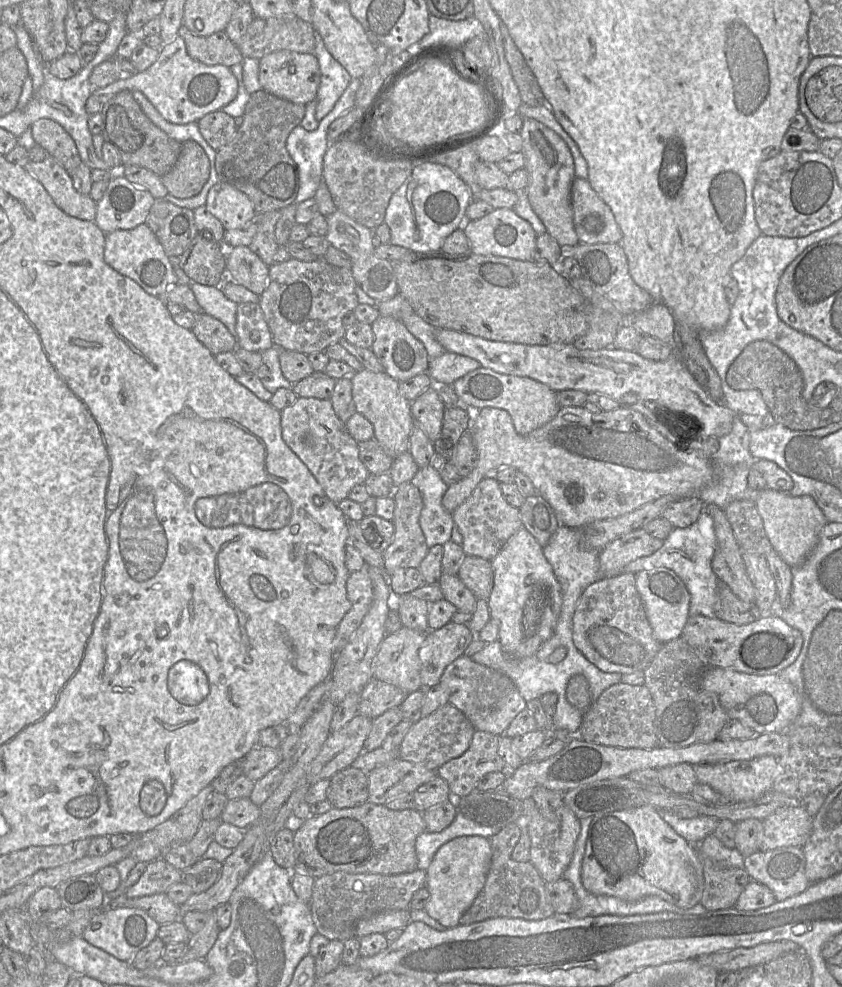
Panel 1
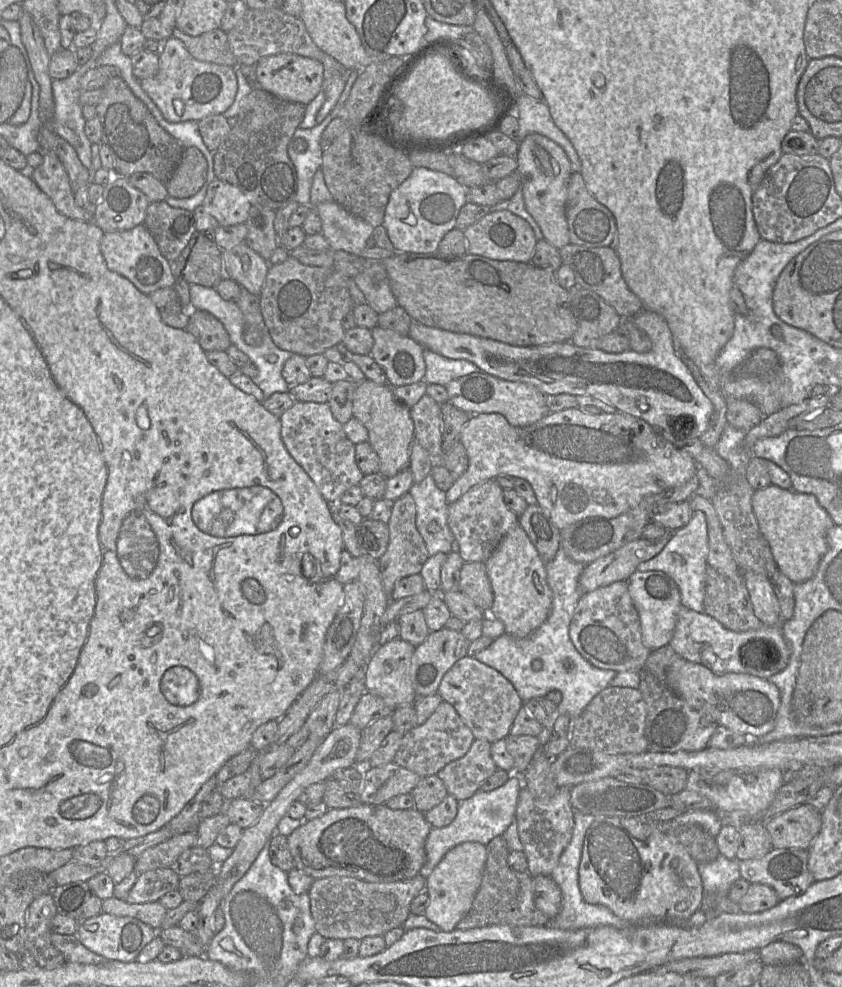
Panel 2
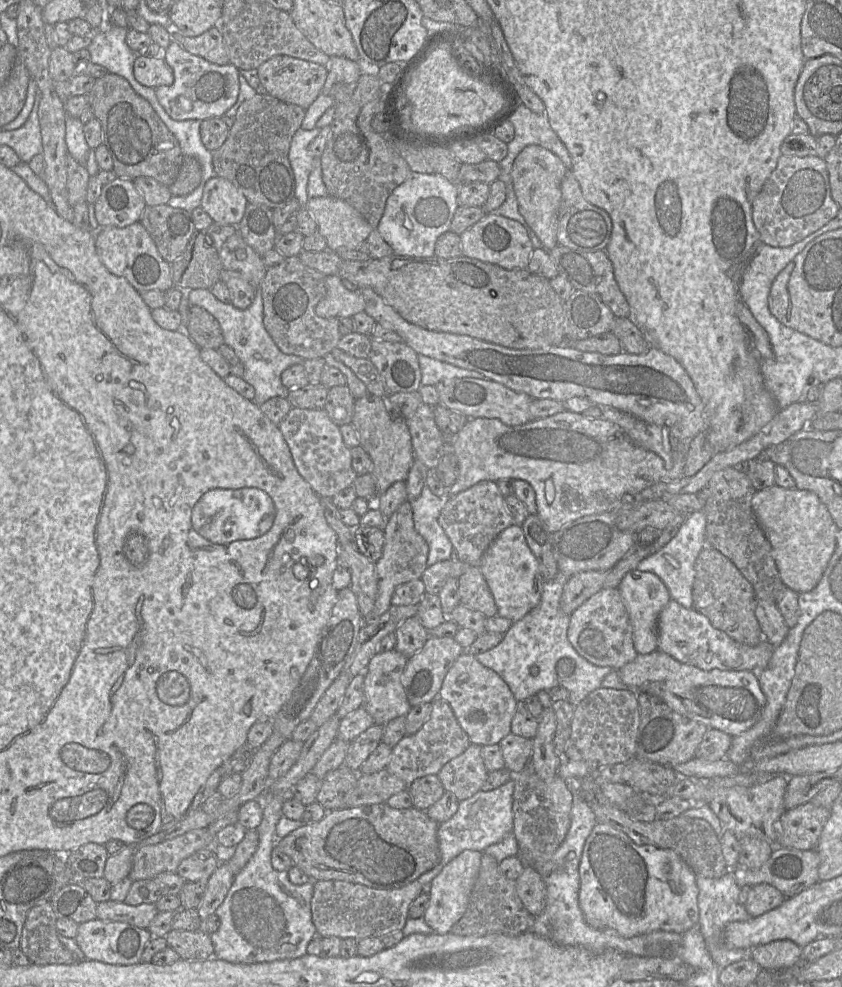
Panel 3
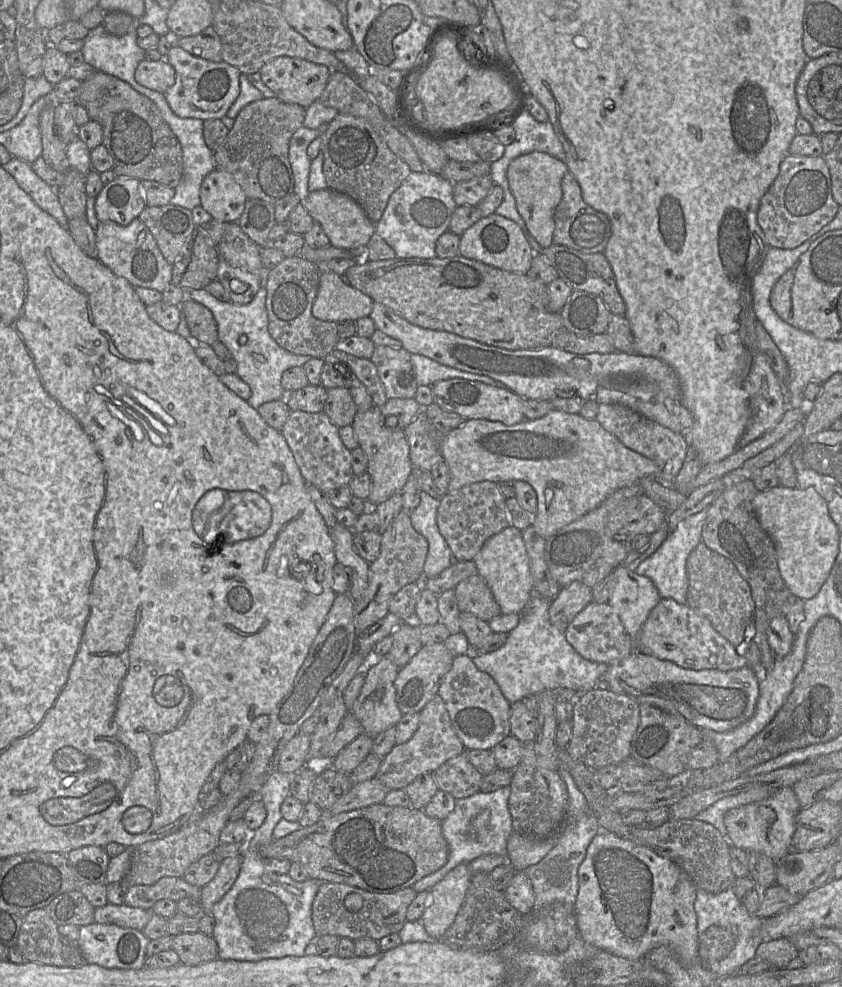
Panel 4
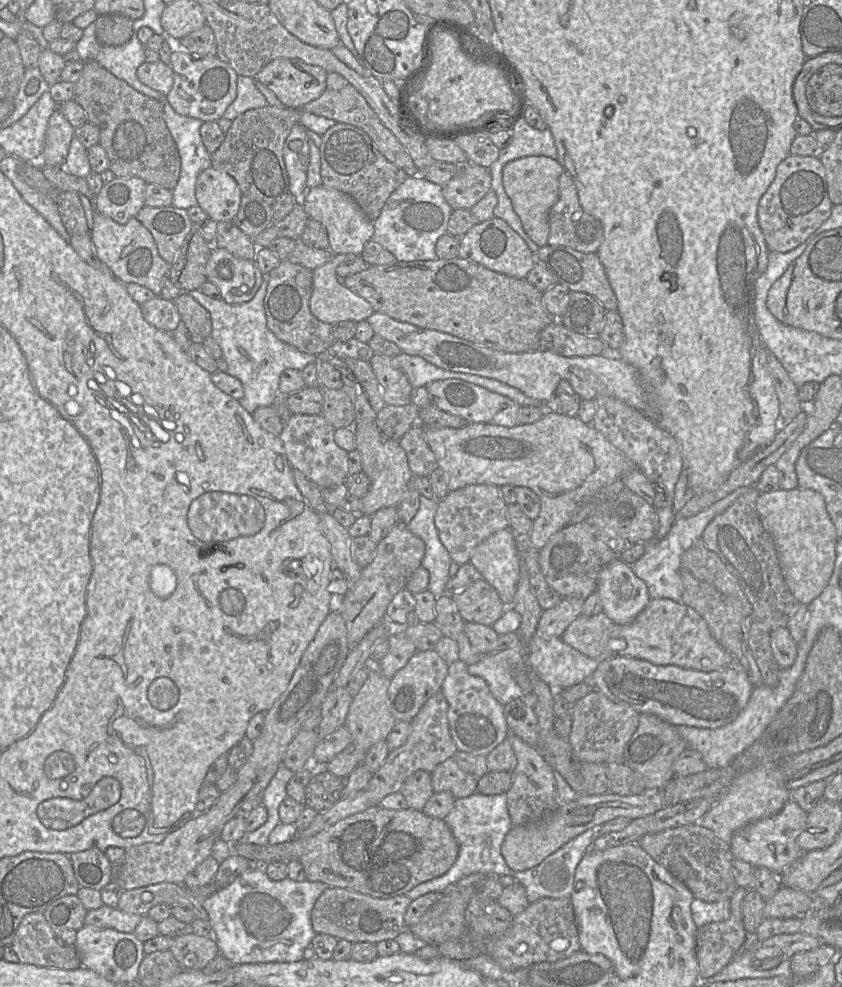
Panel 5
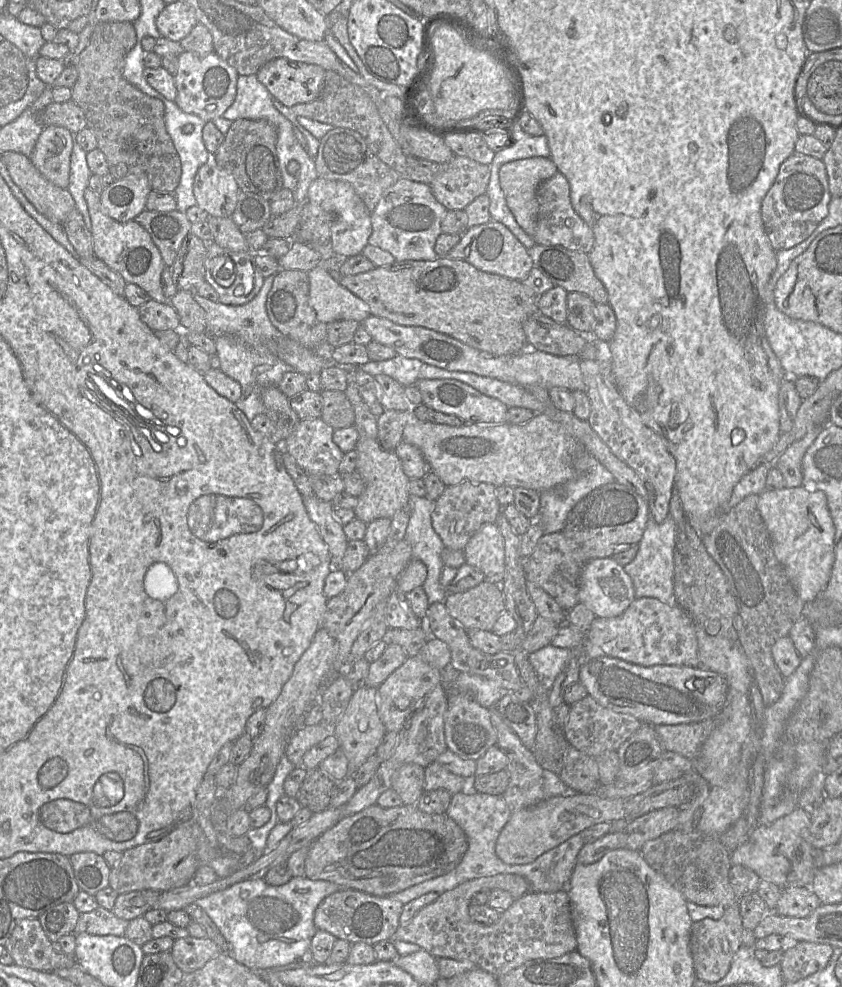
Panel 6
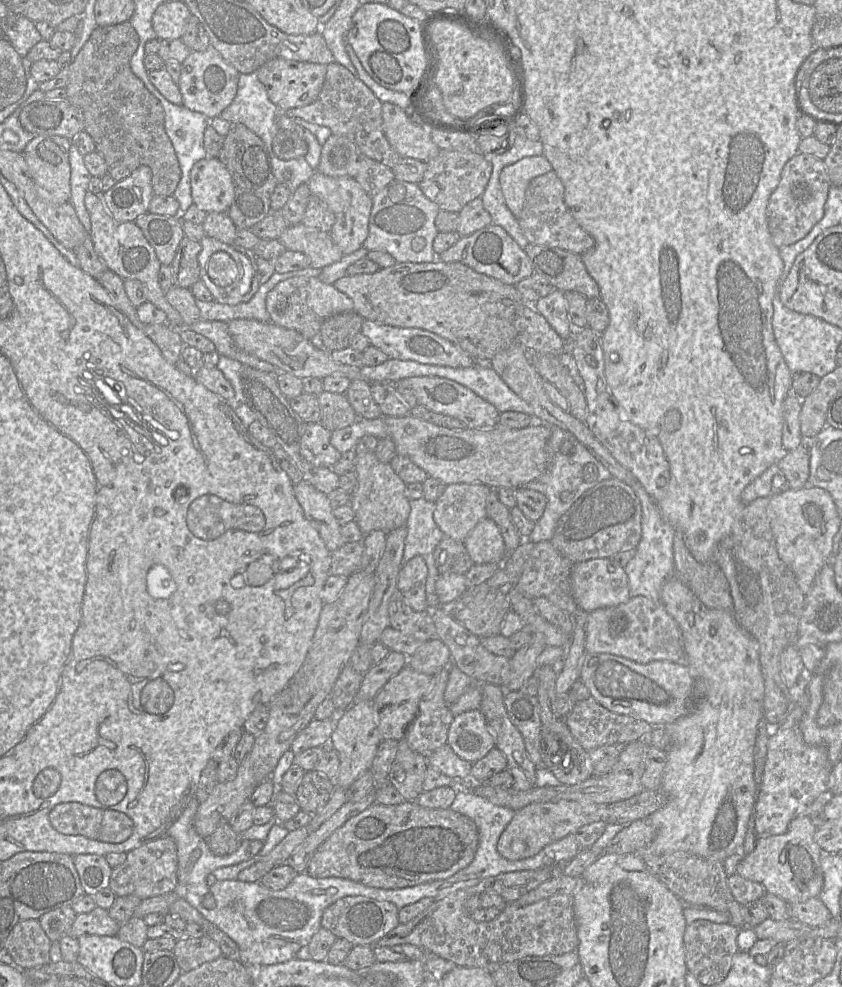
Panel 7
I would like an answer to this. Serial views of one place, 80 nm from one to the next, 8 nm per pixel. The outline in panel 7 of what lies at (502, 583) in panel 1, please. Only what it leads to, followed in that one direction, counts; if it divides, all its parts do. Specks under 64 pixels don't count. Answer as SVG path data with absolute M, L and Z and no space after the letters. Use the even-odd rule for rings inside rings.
M488 516L468 534L464 546L474 564L502 564L507 558L502 534Z

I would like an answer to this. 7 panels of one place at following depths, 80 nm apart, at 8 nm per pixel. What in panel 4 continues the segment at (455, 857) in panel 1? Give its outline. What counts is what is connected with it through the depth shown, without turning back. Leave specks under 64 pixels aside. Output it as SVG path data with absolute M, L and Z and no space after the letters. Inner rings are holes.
M462 863L431 888L431 900L420 921L433 939L440 939L455 921L472 876L469 864Z

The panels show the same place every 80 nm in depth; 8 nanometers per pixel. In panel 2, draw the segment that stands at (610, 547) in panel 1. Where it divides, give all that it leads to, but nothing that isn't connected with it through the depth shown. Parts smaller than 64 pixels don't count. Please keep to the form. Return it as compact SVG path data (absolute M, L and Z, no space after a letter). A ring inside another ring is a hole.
M667 530L657 540L641 537L586 565L579 578L582 592L588 593L613 582L627 580L638 564L655 557L663 550L673 533Z

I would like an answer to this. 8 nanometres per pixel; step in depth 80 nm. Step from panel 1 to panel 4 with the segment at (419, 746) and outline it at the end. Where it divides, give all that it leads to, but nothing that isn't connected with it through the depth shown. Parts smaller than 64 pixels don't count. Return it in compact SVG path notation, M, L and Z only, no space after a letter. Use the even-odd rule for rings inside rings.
M436 695L420 712L418 728L413 737L403 744L394 746L382 759L376 777L390 791L404 790L418 776L433 774L446 761L464 751L465 748L452 726L446 704Z

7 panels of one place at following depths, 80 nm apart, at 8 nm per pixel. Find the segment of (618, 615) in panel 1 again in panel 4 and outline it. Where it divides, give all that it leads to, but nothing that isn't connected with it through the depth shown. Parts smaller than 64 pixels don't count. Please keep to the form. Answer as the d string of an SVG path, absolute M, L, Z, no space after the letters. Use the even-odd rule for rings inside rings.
M590 602L569 623L565 638L581 657L591 662L611 664L636 650L633 639L627 634L618 614L608 603Z

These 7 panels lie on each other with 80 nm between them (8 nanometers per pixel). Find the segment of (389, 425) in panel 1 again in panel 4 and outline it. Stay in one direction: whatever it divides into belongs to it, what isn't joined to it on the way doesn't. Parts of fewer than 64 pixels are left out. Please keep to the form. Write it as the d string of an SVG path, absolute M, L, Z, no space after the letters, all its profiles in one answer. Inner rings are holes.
M373 406L367 411L358 411L351 424L358 446L368 458L367 473L371 477L371 491L366 501L370 508L386 501L396 493L401 493L413 472L410 448L404 429L387 428L384 420L380 408Z

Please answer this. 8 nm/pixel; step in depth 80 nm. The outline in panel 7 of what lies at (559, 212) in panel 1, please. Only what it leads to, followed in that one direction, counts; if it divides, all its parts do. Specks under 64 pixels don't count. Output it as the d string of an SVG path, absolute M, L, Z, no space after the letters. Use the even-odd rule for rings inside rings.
M544 155L524 157L501 170L501 190L508 209L516 219L522 211L530 181L551 170L552 166Z

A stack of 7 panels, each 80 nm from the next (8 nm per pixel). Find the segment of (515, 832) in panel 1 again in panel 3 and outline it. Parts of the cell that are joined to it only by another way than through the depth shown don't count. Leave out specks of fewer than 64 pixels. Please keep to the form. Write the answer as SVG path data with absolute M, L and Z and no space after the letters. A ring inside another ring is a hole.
M483 853L468 907L461 919L452 926L450 933L478 937L491 934L516 936L533 928L535 916L522 904L516 892L516 881L505 878L500 872L499 864L494 857Z

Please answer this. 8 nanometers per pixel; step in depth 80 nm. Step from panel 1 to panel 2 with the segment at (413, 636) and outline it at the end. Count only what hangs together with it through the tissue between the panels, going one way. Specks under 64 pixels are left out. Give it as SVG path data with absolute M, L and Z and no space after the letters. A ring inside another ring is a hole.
M399 637L384 645L379 645L362 671L366 690L384 699L393 709L402 705L414 704L418 698L411 679L414 651L415 647L412 644Z

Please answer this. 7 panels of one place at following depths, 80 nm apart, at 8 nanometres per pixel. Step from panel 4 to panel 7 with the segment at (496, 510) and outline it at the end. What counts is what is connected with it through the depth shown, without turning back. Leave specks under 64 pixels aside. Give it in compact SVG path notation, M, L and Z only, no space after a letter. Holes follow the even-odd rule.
M484 484L446 485L435 502L433 518L443 534L464 542L468 534L487 517L486 501L494 489Z

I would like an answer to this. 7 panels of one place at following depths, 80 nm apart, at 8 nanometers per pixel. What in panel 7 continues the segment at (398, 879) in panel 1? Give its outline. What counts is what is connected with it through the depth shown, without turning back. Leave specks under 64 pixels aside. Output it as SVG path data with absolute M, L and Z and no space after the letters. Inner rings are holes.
M346 896L329 905L322 914L321 927L337 938L343 938L355 945L371 945L385 936L400 923L399 908L391 902L365 896Z

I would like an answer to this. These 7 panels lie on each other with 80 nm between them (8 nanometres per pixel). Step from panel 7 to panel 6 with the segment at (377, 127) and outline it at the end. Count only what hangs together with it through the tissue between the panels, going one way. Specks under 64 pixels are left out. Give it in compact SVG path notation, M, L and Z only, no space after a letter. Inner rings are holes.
M327 70L325 72L323 89L315 100L294 105L291 110L297 116L357 131L378 158L397 171L401 177L405 177L408 155L393 138L379 115L375 103L361 87L349 82L335 71Z

